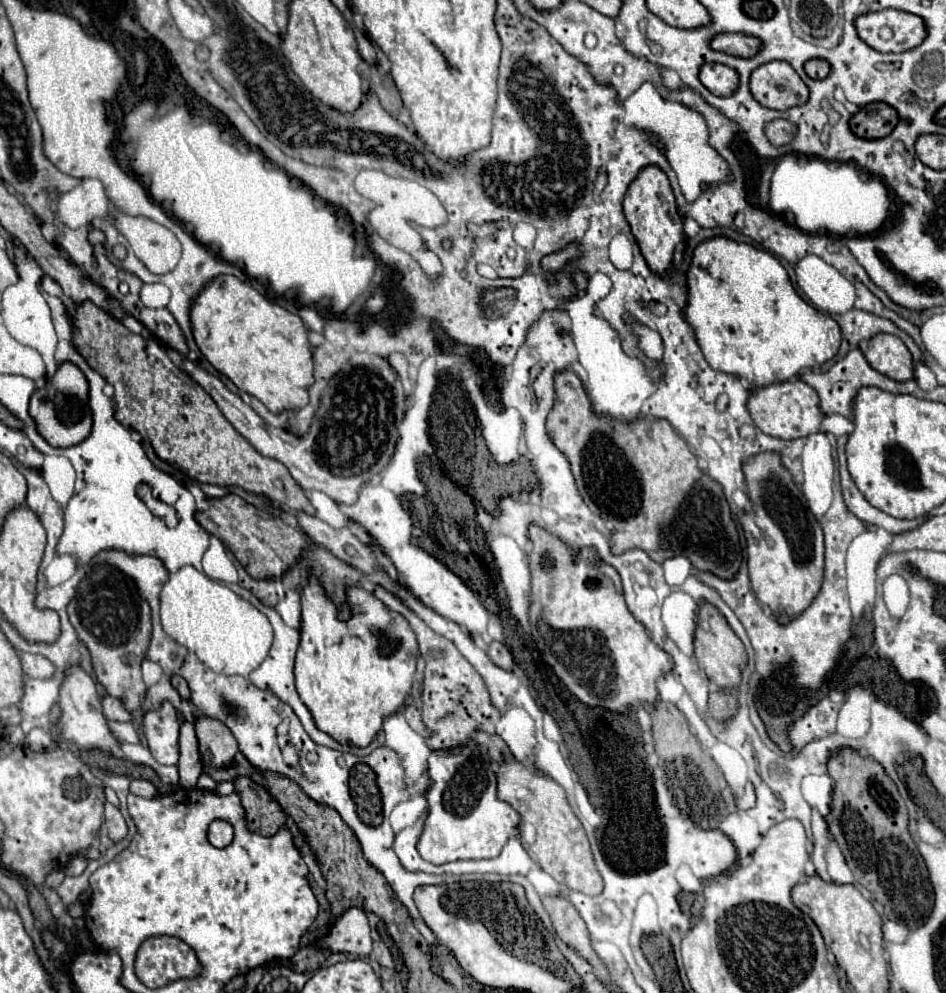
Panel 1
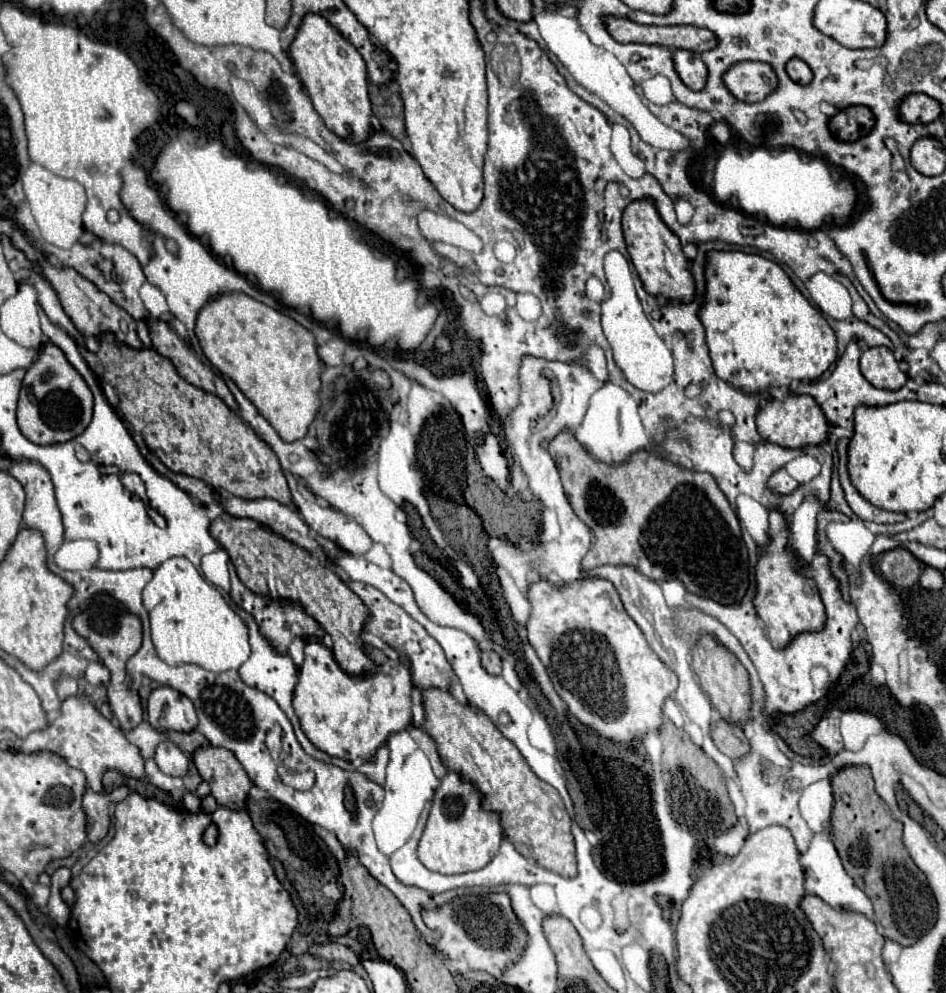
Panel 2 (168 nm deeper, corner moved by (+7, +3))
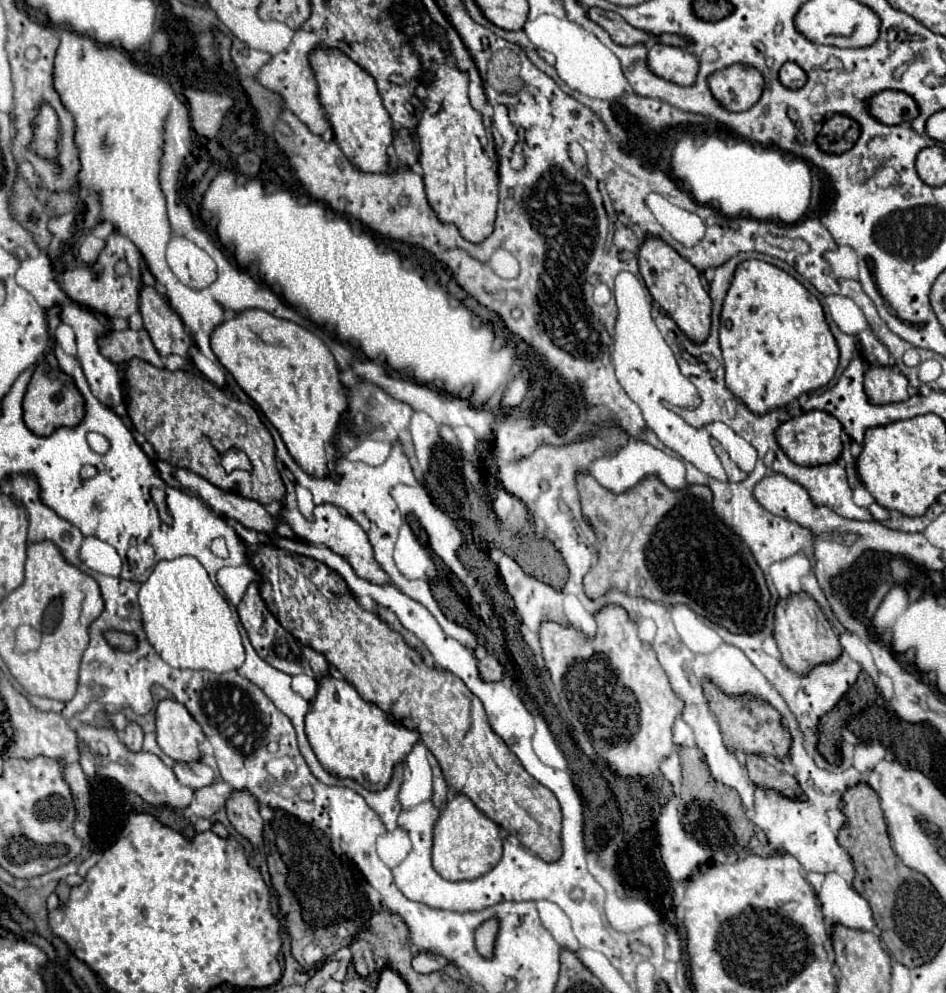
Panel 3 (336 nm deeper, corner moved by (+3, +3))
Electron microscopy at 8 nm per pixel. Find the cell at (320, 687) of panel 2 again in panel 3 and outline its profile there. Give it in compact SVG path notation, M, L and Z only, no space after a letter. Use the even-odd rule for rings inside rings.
M332 675L318 679L316 697L310 701L310 711L306 713L306 735L316 757L328 771L340 777L352 777L372 791L388 785L394 765L400 763L418 741L414 729L404 727L376 703L364 701L348 681Z

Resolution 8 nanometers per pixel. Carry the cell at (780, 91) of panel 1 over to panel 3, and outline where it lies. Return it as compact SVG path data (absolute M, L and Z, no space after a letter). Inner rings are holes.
M730 65L708 77L712 95L730 111L750 109L764 91L764 77L750 65Z

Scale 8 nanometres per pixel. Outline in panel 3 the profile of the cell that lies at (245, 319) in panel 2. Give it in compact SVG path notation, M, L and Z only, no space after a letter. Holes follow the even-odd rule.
M244 309L232 319L226 319L224 323L214 327L210 345L218 361L236 379L242 391L262 409L262 413L278 429L296 463L310 475L330 475L332 463L336 459L336 449L332 447L330 439L336 433L342 413L346 411L346 395L338 379L338 365L324 341L318 339L314 333L306 331L304 327L286 319L278 319L264 309Z

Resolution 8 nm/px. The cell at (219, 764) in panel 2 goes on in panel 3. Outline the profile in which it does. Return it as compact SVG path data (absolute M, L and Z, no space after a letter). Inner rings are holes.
M234 789L226 801L226 813L234 829L246 839L250 839L254 847L260 847L264 821L260 817L258 799L246 789Z

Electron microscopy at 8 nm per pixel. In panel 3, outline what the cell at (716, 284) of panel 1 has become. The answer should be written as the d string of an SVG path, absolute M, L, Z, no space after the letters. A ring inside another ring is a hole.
M758 259L742 261L734 271L720 315L720 349L726 367L726 387L756 415L786 407L800 393L824 387L838 369L840 353L820 301L792 275Z

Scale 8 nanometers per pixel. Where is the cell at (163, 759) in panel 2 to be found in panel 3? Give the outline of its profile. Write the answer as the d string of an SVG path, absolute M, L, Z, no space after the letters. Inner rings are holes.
M176 761L172 769L176 773L176 779L192 789L200 789L214 781L214 771L202 761Z

